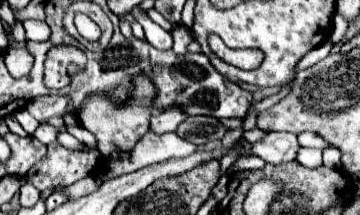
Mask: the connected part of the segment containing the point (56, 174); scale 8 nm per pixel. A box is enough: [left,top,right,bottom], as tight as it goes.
[28,142,102,192]

